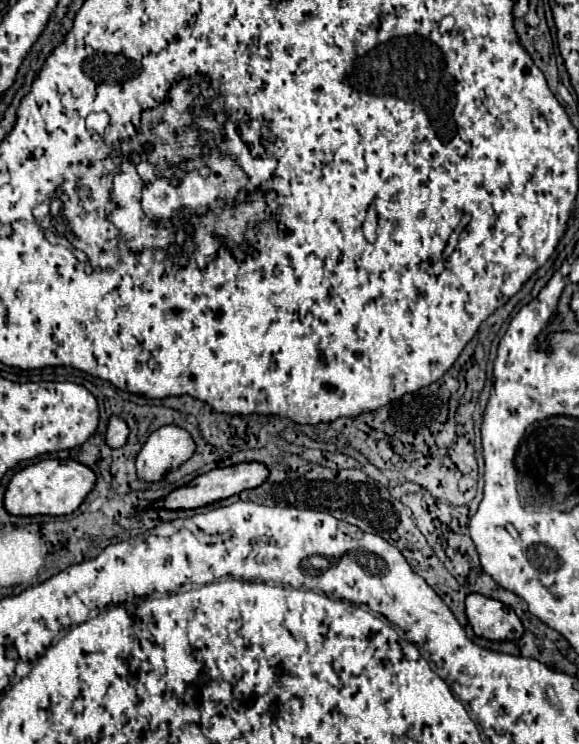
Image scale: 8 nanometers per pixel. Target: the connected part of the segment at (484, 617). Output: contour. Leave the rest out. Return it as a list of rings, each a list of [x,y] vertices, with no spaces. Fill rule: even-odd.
[[[484,594],[466,596],[466,616],[476,636],[488,640],[518,640],[524,632],[520,618],[512,608],[506,608],[500,600]]]

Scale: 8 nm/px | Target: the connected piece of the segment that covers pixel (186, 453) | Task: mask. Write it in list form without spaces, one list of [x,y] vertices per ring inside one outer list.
[[[162,426],[148,436],[144,450],[136,458],[138,478],[144,482],[158,482],[166,472],[176,470],[196,450],[196,444],[180,426]]]

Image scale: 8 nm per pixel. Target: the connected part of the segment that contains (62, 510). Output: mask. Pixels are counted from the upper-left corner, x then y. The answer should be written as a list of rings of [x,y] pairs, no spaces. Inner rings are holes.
[[[48,458],[30,464],[12,476],[4,494],[4,506],[14,516],[36,516],[36,514],[62,516],[74,512],[84,502],[94,484],[96,474],[86,464],[80,464],[76,460]]]

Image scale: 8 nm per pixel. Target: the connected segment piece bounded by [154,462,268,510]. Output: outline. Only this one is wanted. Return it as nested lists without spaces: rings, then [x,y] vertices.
[[[242,462],[242,464],[234,464],[234,466],[226,466],[226,468],[216,468],[212,472],[206,472],[198,478],[194,478],[190,484],[170,492],[164,500],[154,502],[154,508],[170,508],[170,510],[178,510],[178,508],[200,508],[200,506],[208,506],[214,504],[218,500],[230,498],[234,494],[240,494],[242,490],[250,490],[260,486],[264,480],[268,478],[268,468],[262,462]]]

